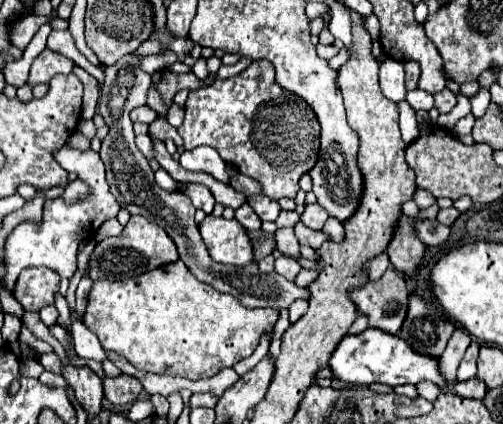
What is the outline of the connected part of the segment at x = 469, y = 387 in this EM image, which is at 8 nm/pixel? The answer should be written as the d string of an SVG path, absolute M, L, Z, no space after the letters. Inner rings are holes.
M472 378L472 380L466 380L466 382L456 382L454 386L452 386L452 392L454 394L460 394L462 398L484 398L484 394L486 394L486 384L482 382L482 380L478 380L478 378Z

